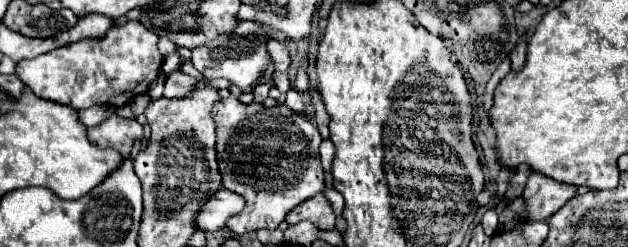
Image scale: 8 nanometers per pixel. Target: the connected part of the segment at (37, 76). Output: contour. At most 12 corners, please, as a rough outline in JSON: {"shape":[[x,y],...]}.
{"shape":[[138,21],[112,25],[16,75],[72,109],[122,107],[166,57]]}

